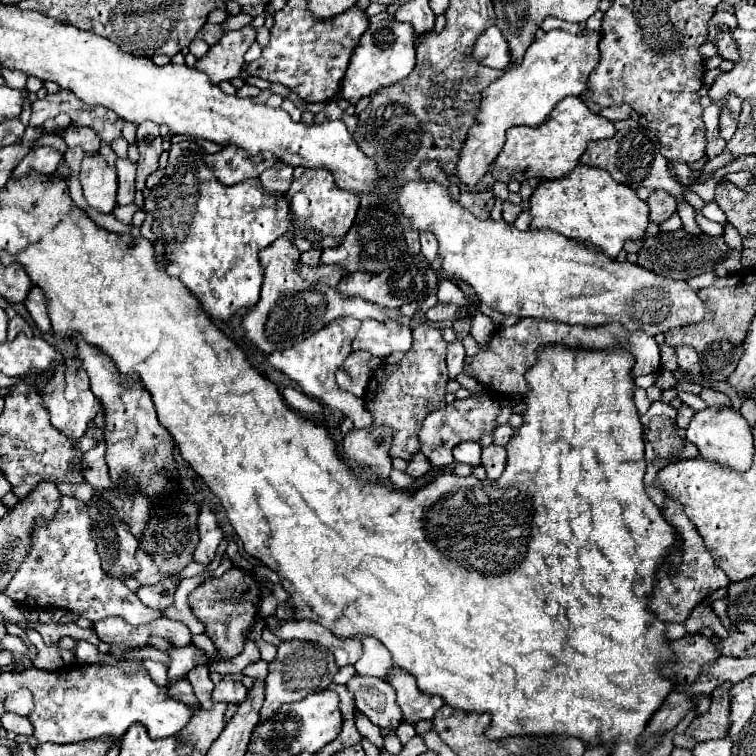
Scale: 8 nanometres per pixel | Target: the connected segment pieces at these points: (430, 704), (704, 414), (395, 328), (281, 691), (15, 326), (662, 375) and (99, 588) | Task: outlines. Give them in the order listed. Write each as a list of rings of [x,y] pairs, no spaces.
[[[392,665],[386,681],[396,691],[396,701],[404,713],[406,723],[414,725],[420,719],[432,719],[434,713],[444,705],[444,701],[440,697],[424,695],[418,689],[416,679],[408,671],[400,669],[398,665]]]
[[[706,407],[702,411],[696,411],[686,429],[686,439],[694,443],[700,455],[710,461],[720,461],[736,471],[744,471],[752,465],[754,445],[752,445],[750,425],[740,415],[740,411],[734,411],[732,407]]]
[[[364,319],[362,327],[352,341],[352,349],[364,349],[380,359],[388,357],[390,353],[402,351],[406,353],[412,347],[412,331],[398,321],[378,323],[372,319]]]
[[[296,639],[282,641],[278,645],[276,659],[270,663],[268,677],[264,679],[266,699],[260,709],[260,721],[272,717],[274,711],[284,703],[302,701],[310,693],[324,691],[332,683],[332,677],[336,675],[336,671],[338,671],[338,667],[334,663],[332,653],[328,649],[324,649],[322,645],[316,645],[312,641],[296,641]]]
[[[16,315],[16,317],[10,319],[10,325],[8,325],[8,339],[12,341],[18,333],[24,333],[24,335],[28,335],[28,337],[34,333],[32,327],[30,327],[30,325],[20,317],[20,315]]]
[[[660,369],[658,375],[656,375],[656,383],[654,385],[658,389],[670,389],[670,387],[674,387],[674,383],[676,383],[674,375],[670,371],[666,371],[666,369]]]
[[[64,495],[56,515],[46,523],[36,523],[30,551],[2,593],[28,609],[68,609],[90,621],[96,621],[96,613],[102,617],[122,617],[130,625],[146,625],[162,617],[160,611],[146,607],[120,579],[104,573],[96,543],[90,537],[86,505]]]

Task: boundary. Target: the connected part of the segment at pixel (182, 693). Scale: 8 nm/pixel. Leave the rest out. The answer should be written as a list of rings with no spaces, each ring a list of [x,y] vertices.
[[[188,679],[172,681],[172,683],[168,685],[168,697],[176,697],[178,701],[184,701],[188,707],[194,707],[194,709],[200,707],[200,701],[198,701],[198,697],[194,695],[192,685],[190,685]]]

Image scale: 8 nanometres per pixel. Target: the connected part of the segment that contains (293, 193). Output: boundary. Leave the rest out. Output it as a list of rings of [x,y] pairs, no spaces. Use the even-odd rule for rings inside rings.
[[[306,169],[298,179],[292,181],[286,201],[292,211],[292,243],[298,251],[338,247],[354,223],[360,207],[360,197],[336,187],[334,177],[326,169]]]

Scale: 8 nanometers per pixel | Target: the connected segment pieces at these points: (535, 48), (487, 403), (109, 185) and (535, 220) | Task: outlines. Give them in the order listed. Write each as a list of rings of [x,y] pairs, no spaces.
[[[584,27],[584,31],[578,35],[554,29],[548,31],[542,39],[532,41],[522,63],[508,67],[502,77],[492,81],[492,85],[482,91],[478,121],[470,129],[464,149],[460,151],[458,177],[468,187],[474,187],[484,177],[494,157],[500,153],[506,141],[506,129],[514,125],[534,127],[544,123],[560,99],[568,95],[580,95],[586,89],[588,73],[598,65],[598,59],[598,37],[596,31],[588,27]]]
[[[478,393],[478,395],[472,395],[464,401],[454,401],[450,405],[446,405],[446,409],[438,409],[438,411],[432,411],[424,423],[422,423],[422,429],[418,433],[418,439],[420,439],[420,453],[424,453],[424,457],[428,457],[430,465],[434,469],[438,467],[444,467],[444,465],[450,465],[454,461],[452,457],[452,449],[462,443],[462,441],[478,441],[484,433],[494,433],[496,429],[496,423],[494,419],[498,417],[500,413],[500,403],[498,399],[492,395],[492,393]]]
[[[96,153],[84,157],[80,181],[88,205],[100,213],[112,213],[116,207],[116,171],[110,169],[104,159]]]
[[[578,165],[568,177],[542,181],[530,197],[532,215],[530,229],[554,227],[558,233],[570,239],[590,241],[600,247],[612,261],[618,257],[626,241],[640,241],[650,223],[650,209],[636,197],[632,189],[620,185],[604,169],[592,169]]]

